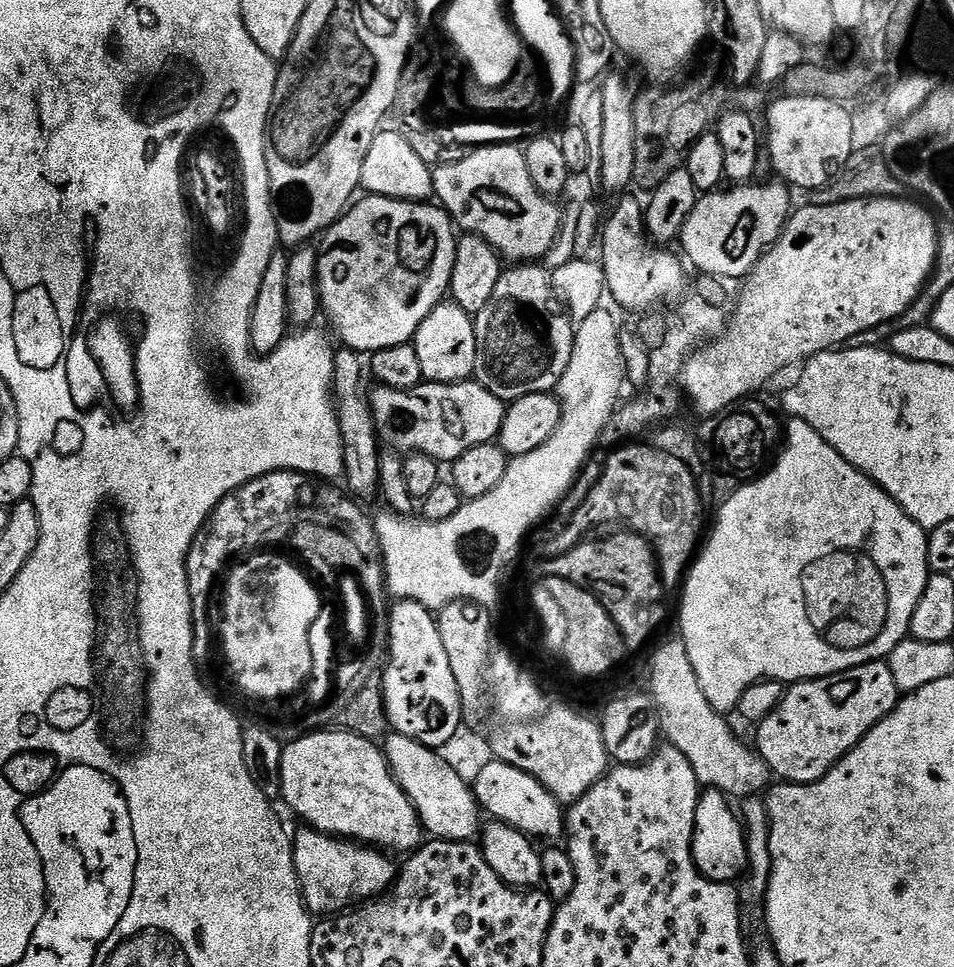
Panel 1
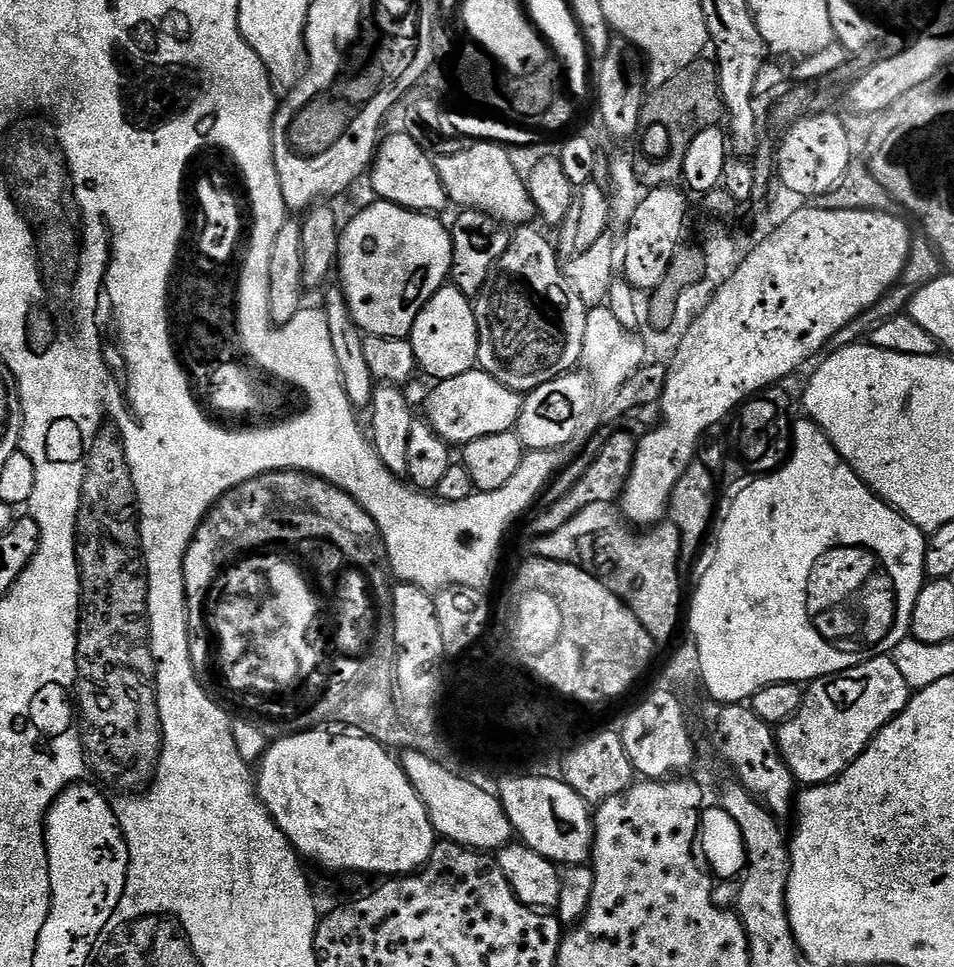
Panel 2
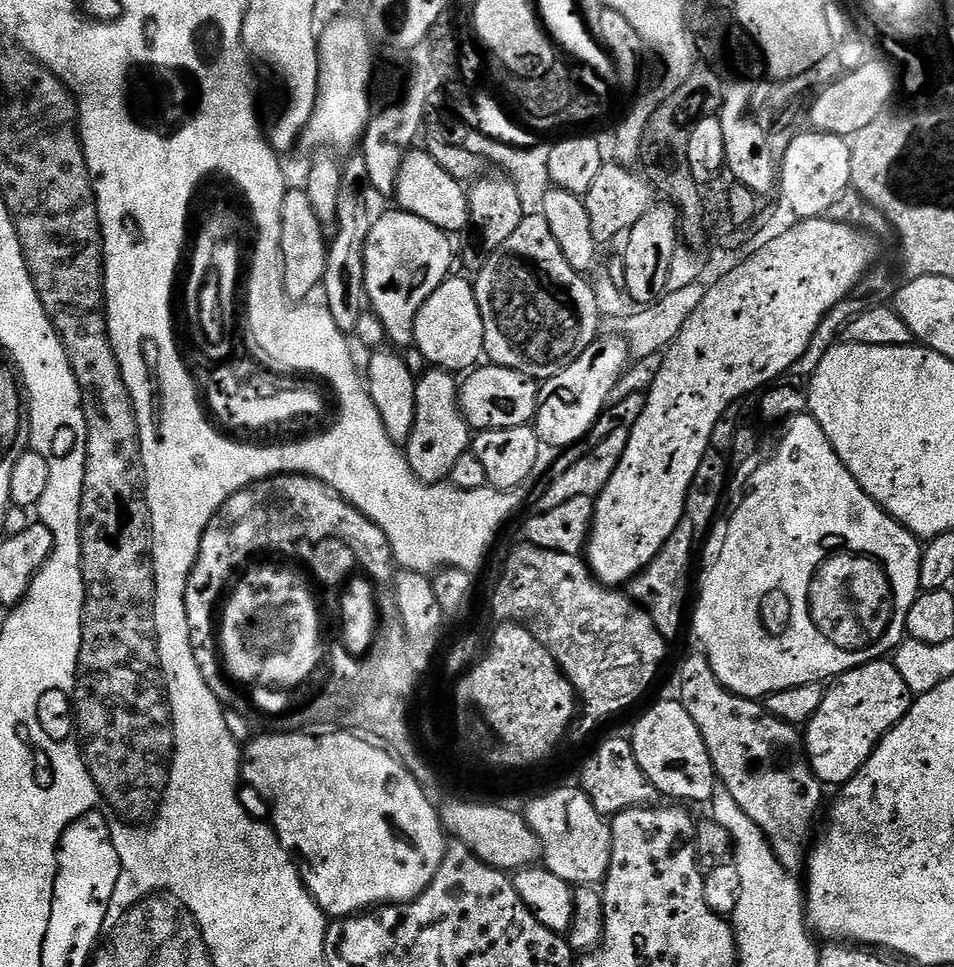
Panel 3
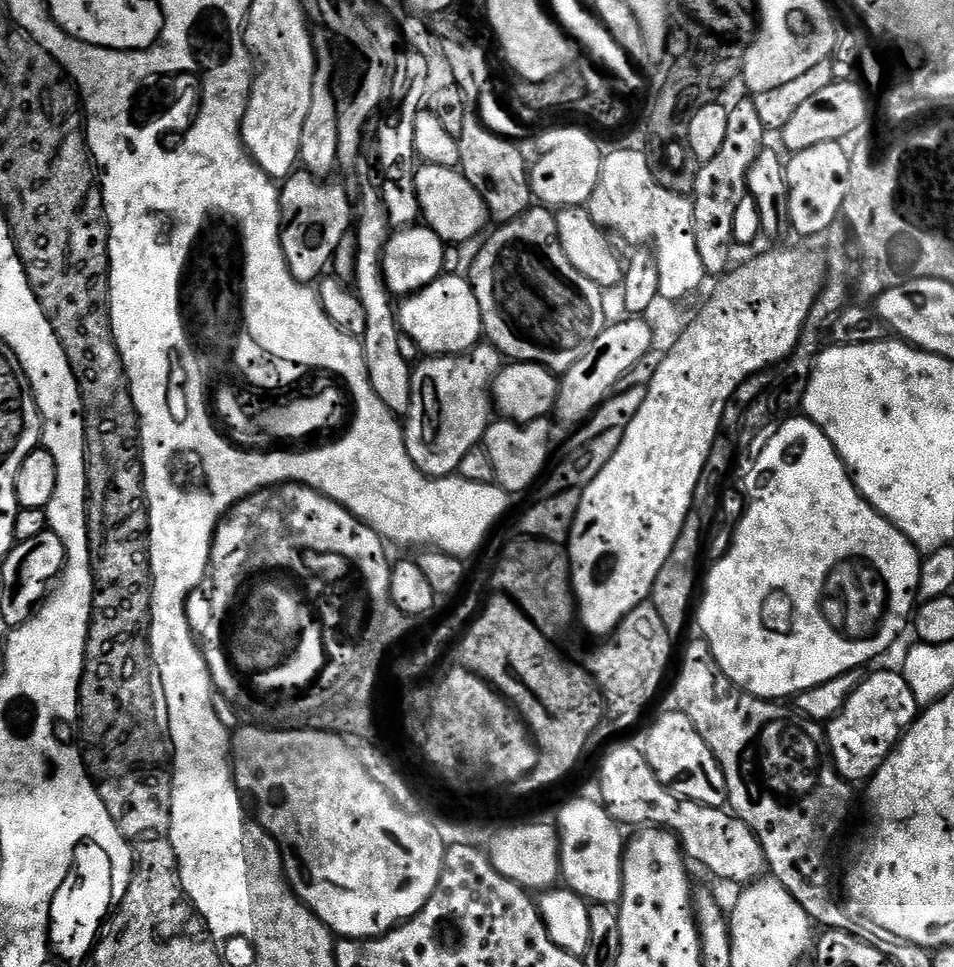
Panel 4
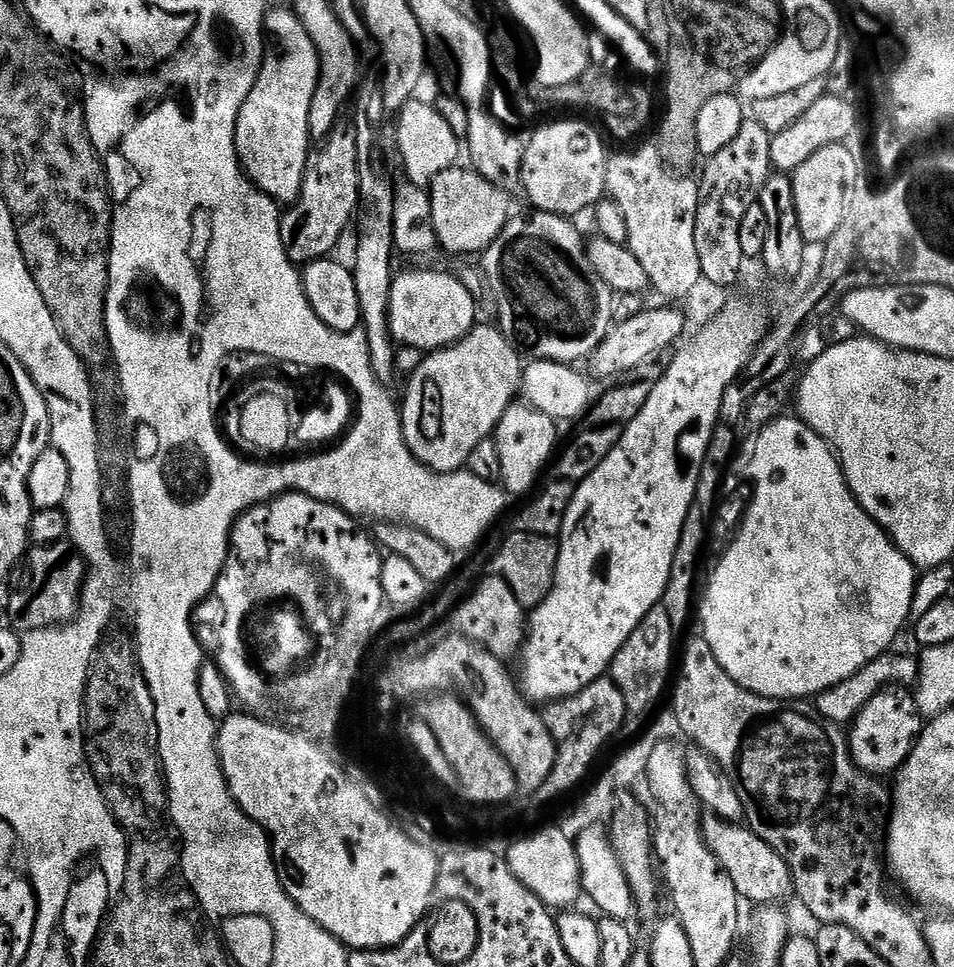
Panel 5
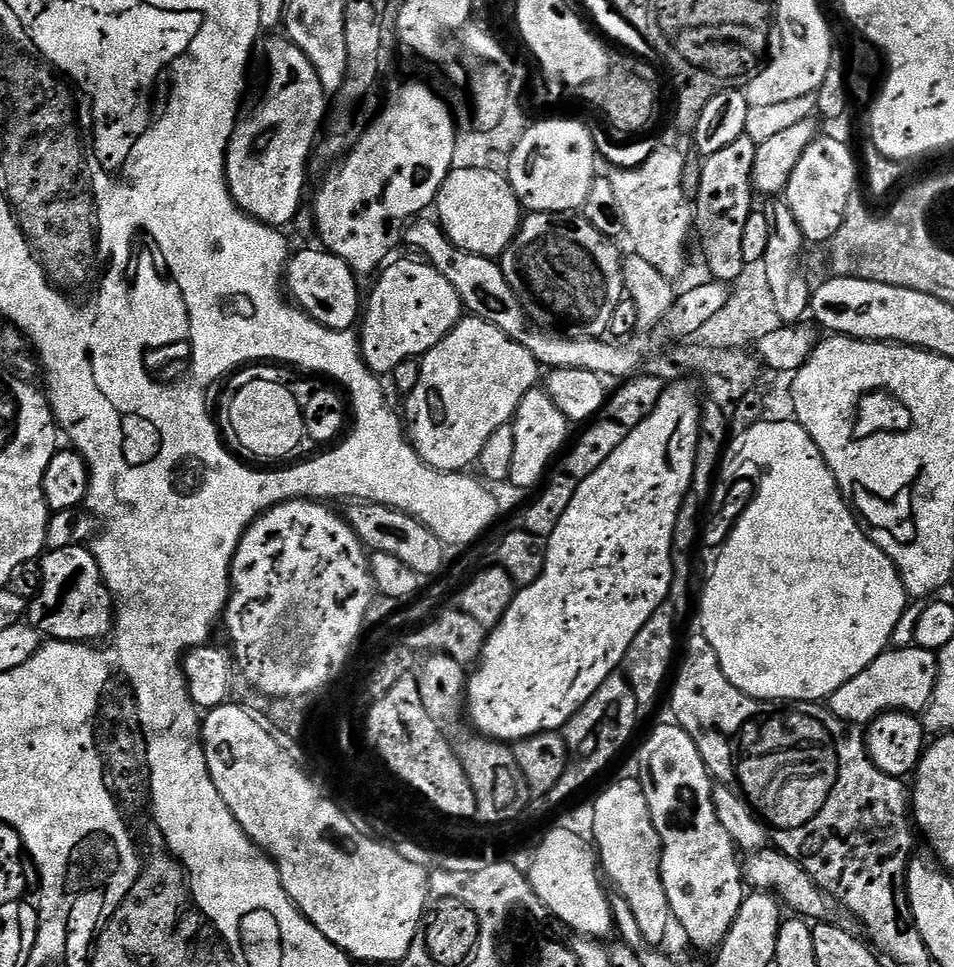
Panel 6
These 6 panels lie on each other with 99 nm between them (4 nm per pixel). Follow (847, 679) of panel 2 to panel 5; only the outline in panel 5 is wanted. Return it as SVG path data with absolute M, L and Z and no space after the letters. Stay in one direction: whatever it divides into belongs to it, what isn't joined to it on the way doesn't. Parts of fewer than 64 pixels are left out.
M896 686L891 690L879 692L877 696L870 698L870 702L866 702L866 706L862 706L862 710L850 725L847 737L848 751L852 754L852 761L863 772L869 772L872 776L891 777L899 772L906 762L925 723L925 717L921 716L916 705L915 695L907 687Z

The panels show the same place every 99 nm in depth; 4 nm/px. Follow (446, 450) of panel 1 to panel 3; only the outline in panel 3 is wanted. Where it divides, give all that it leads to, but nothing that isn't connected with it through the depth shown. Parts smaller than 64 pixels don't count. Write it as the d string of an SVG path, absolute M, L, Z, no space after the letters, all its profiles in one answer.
M489 363L488 368L484 367L477 366L471 369L459 385L460 410L468 422L469 429L485 432L495 428L532 424L538 410L541 385L531 376L518 370L510 370L493 363Z

